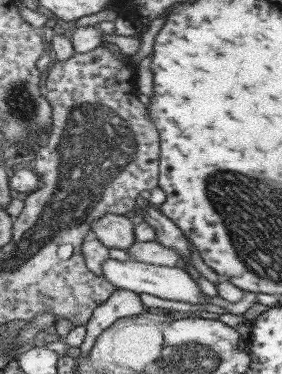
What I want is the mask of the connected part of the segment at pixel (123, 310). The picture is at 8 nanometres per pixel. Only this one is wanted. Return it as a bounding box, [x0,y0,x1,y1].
[79,289,146,357]

